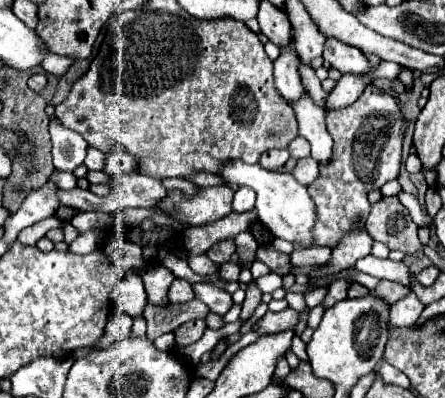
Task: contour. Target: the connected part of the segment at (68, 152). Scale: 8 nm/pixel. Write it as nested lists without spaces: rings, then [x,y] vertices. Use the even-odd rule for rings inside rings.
[[[52,118],[52,122],[50,122],[50,136],[52,136],[54,172],[76,170],[86,158],[88,146],[86,146],[84,138],[78,132],[60,126],[60,122],[56,118]]]

